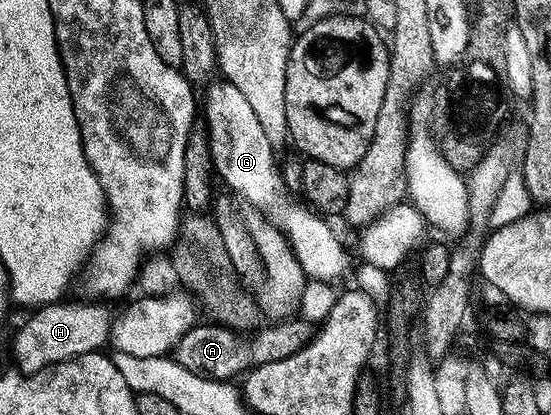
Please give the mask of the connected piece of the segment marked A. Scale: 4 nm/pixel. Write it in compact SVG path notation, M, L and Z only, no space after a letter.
M302 318L284 319L261 326L250 337L213 322L206 323L195 324L179 339L173 349L173 357L189 372L217 381L230 381L255 366L286 359L308 344L317 331L316 323Z

